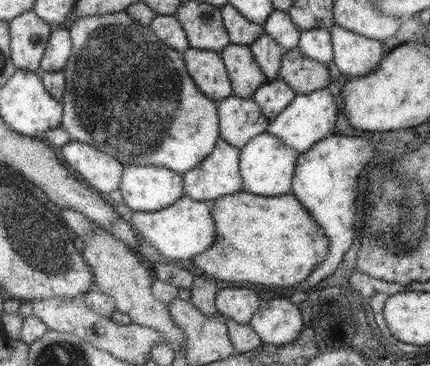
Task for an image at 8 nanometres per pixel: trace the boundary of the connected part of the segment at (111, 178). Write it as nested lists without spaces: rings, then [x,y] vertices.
[[[75,141],[67,143],[61,149],[61,157],[69,169],[91,189],[99,193],[111,193],[120,189],[125,166],[115,157],[105,155],[87,143]]]

